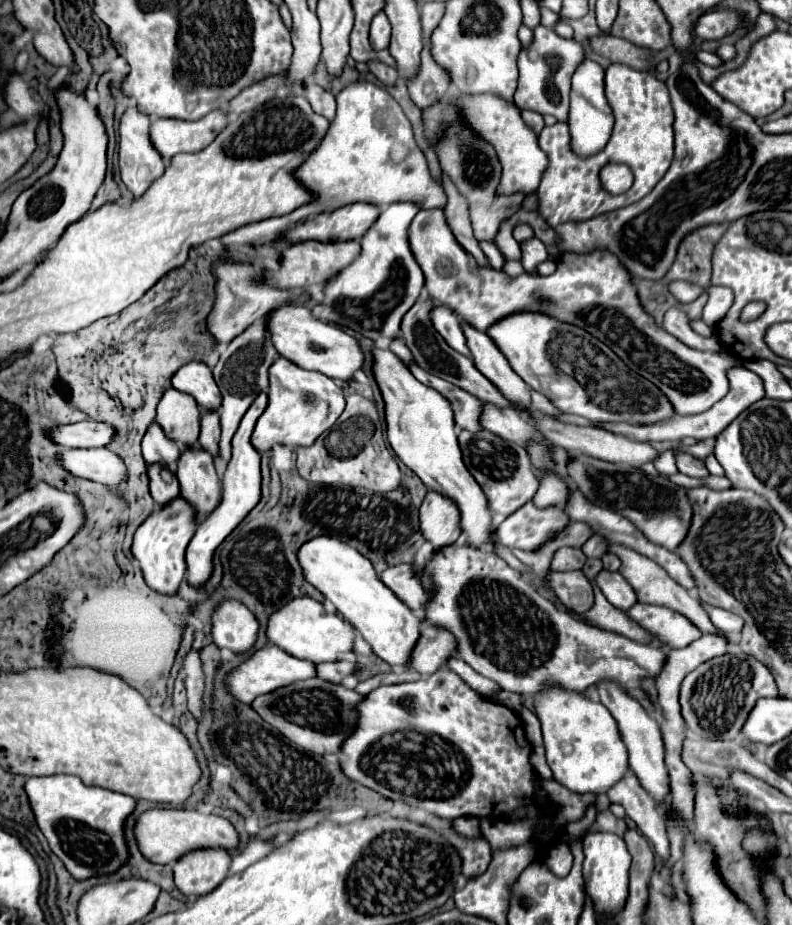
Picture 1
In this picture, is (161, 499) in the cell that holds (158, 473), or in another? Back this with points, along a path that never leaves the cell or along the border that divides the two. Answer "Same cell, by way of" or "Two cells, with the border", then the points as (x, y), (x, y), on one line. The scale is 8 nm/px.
Same cell, by way of (162, 486)

